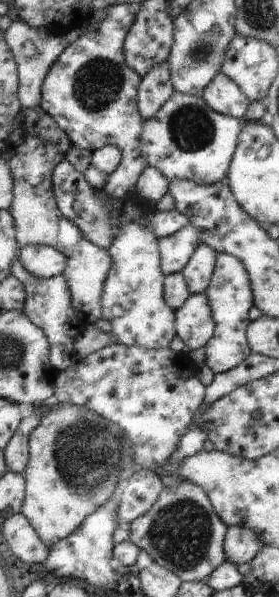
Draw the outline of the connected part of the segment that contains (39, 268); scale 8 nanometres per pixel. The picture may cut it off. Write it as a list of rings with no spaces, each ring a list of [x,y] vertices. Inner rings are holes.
[[[42,244],[22,246],[17,260],[30,275],[44,279],[61,275],[66,265],[66,258],[59,251]]]

